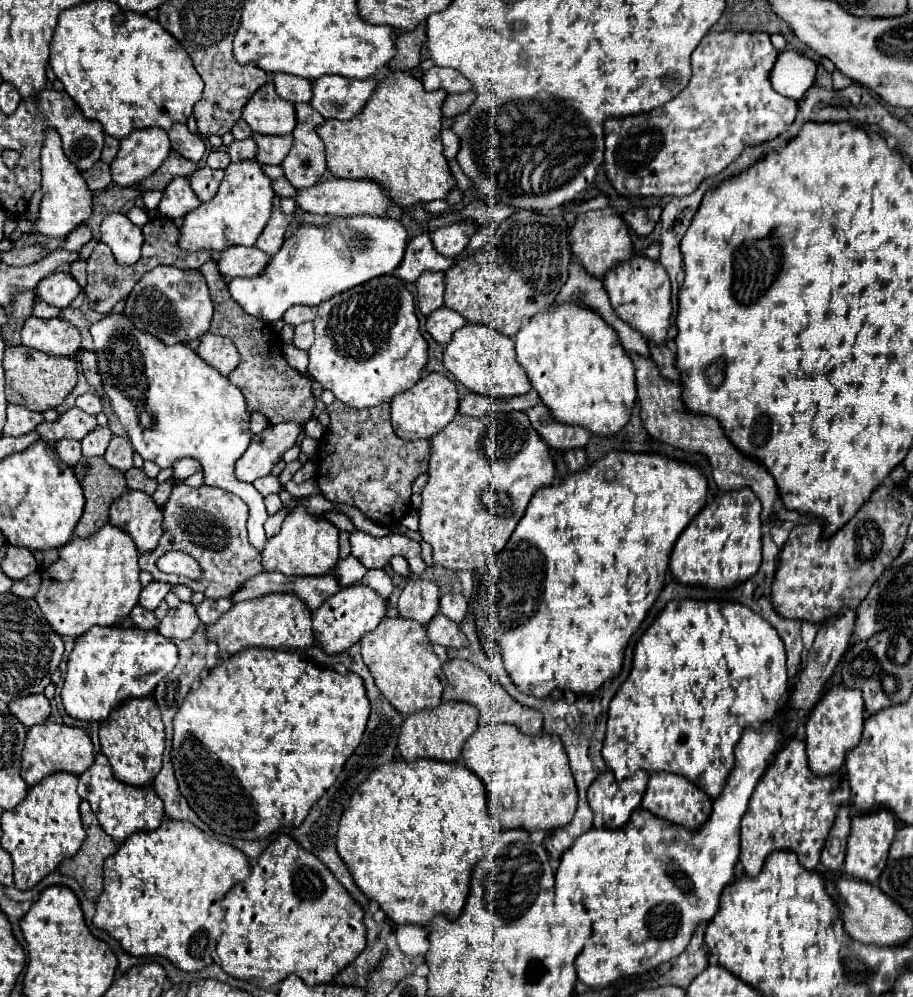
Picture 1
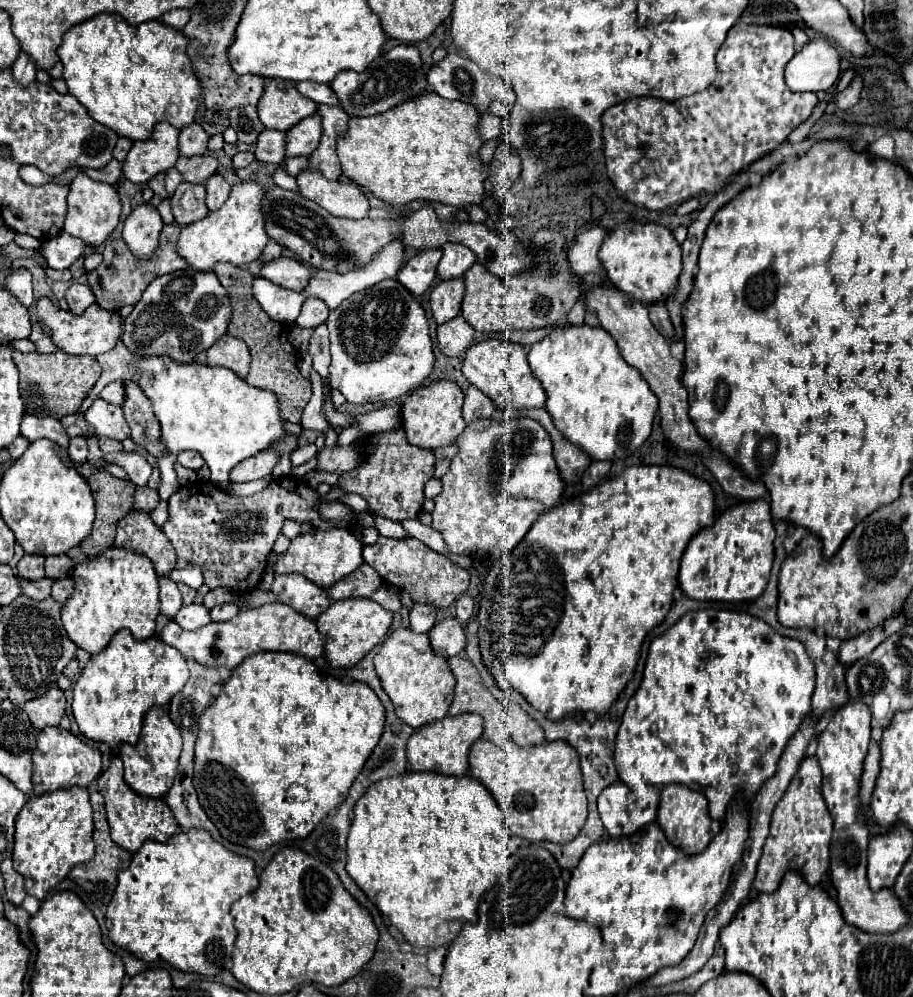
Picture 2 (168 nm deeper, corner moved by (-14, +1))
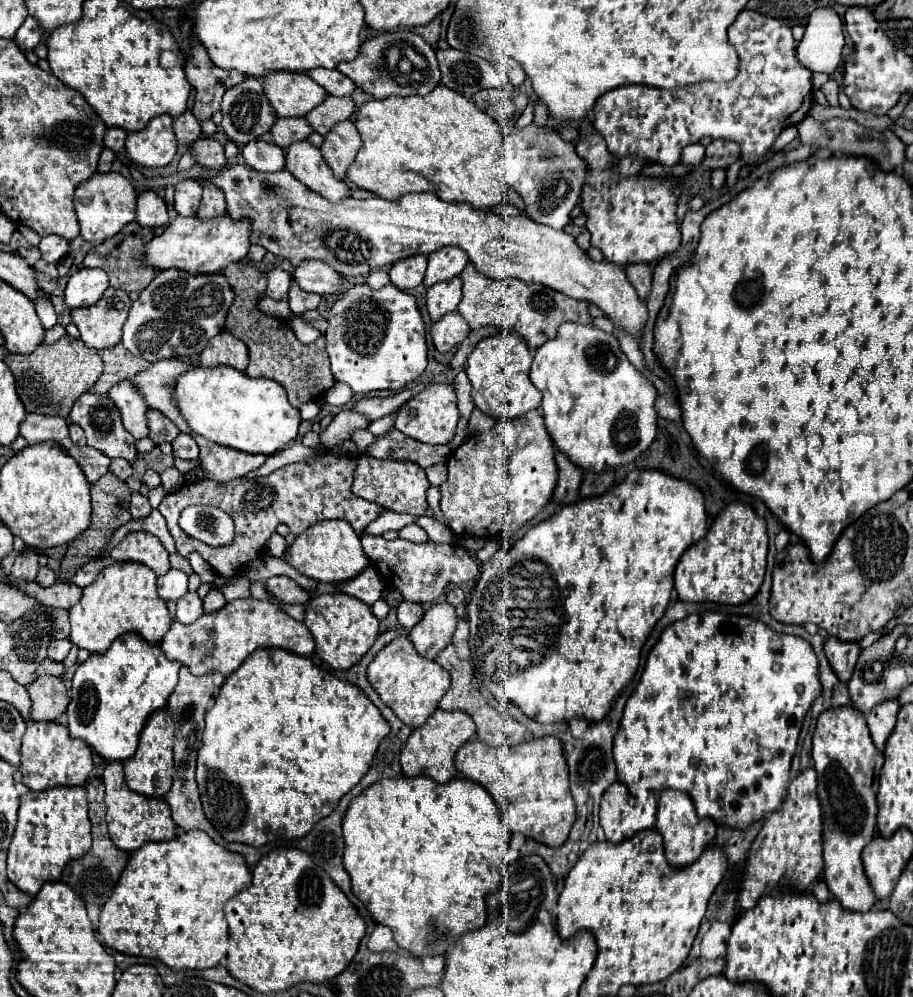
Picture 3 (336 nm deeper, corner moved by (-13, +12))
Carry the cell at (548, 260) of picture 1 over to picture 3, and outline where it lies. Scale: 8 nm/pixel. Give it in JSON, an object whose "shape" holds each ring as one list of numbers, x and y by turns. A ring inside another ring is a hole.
{"shape":[[472,263,464,267,460,277,464,281,464,287,458,313,468,321,470,329,478,329,484,325,516,329,524,337,528,347,536,349,546,339,550,339,558,325,564,321,592,323,592,317,588,315,588,303,570,299,550,287,522,283,518,279,486,279,486,275,478,273]]}

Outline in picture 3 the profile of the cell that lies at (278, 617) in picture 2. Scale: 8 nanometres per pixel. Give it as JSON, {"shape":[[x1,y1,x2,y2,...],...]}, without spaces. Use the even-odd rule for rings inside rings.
{"shape":[[252,597,226,603,222,611,204,613,190,625,174,621,160,645,166,657,190,667,194,675,220,671,224,677,236,671,240,663,258,647,280,647,304,657,312,657,316,649,316,643,302,621,292,619,276,603,258,601]]}

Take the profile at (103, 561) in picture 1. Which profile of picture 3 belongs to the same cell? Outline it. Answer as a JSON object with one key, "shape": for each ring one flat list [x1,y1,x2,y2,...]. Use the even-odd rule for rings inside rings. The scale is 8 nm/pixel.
{"shape":[[112,563,82,589,82,599,70,607,70,641,90,653,104,653,116,637,128,631,138,633,148,643,160,643,170,623,166,601,156,593,156,573,142,563]]}

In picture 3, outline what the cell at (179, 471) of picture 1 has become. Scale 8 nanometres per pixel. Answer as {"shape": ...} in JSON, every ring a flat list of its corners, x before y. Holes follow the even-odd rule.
{"shape":[[180,433,174,439,172,449,174,449,174,457,180,457,180,459,196,459,198,457,198,443,188,433]]}

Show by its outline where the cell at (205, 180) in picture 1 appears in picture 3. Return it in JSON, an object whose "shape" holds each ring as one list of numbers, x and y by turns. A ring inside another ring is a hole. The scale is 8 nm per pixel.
{"shape":[[202,181,202,189,204,189,204,195,202,195,202,203,198,209,198,217,210,219,214,215,222,215,226,211,224,191,208,181]]}

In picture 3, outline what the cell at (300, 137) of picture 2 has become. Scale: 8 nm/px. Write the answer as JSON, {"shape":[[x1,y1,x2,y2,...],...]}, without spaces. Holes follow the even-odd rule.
{"shape":[[328,95,324,99,324,103,320,103,318,107,314,107,304,119,308,121,308,125,320,133,326,135,326,131,330,131,330,127,338,121,346,121,354,111,354,103,350,97,334,97]]}

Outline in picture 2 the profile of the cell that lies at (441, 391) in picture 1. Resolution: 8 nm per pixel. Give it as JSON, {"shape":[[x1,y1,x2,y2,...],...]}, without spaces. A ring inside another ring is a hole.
{"shape":[[441,380,433,382,425,388,419,388,413,392,405,404,403,404,403,430,407,436,407,442,413,446,421,446,425,450,437,450,441,446,449,446,455,442,455,438,465,430,465,420,461,416,463,406,463,392,455,382]]}

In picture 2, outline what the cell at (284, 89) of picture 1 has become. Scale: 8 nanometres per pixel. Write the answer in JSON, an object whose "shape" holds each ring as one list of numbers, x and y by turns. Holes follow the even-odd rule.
{"shape":[[297,82,297,90,311,98,317,104,329,104,335,106,339,102,339,98,335,98,335,92,331,90,329,84,317,84,317,82]]}

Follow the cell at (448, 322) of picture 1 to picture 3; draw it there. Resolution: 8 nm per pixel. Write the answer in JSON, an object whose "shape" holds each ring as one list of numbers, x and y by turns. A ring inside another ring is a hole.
{"shape":[[446,313,432,325,432,341,438,351,450,351,466,339,468,331,470,327,460,313]]}

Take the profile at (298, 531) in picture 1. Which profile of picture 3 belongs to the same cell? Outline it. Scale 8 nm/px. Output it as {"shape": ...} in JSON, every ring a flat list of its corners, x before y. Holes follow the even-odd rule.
{"shape":[[322,521,314,527,308,527,308,531,300,533,294,543,288,549,286,563,292,565,296,571,300,571,306,577,312,577,322,583,340,583,346,579,352,579,358,575,366,565,366,553,360,545,358,533,350,527,346,521]]}

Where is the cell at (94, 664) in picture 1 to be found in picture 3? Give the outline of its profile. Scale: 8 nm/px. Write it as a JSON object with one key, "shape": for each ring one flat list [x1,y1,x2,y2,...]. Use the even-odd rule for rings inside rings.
{"shape":[[138,633,120,635,106,653,100,655,92,653,82,665,76,667,76,673,72,677,72,689,70,689,70,705,66,709,70,735,86,741,106,761,130,759,130,755,134,755,138,747,138,737,148,715,152,715,152,711,166,707,166,699,170,697,170,691,174,691,178,683,178,671,180,671,180,663,168,659,162,653,160,645,152,645,144,641]]}

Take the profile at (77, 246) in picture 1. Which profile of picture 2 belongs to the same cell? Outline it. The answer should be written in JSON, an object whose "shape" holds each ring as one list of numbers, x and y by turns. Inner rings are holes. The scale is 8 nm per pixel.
{"shape":[[61,232,57,238,43,242,41,254,47,260,47,266,53,270,67,270,85,250,85,242,81,238,69,236]]}

